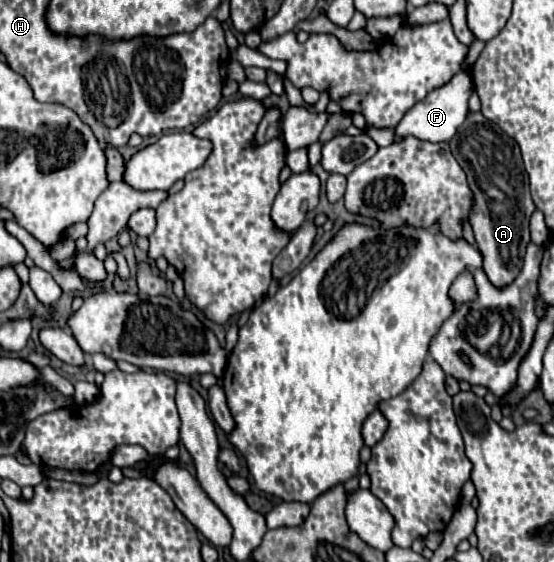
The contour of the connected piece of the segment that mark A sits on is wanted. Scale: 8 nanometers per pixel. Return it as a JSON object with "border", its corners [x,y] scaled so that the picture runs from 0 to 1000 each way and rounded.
{"border":[[[850,201],[810,258],[854,336],[857,368],[847,397],[861,425],[861,443],[872,454],[872,482],[894,511],[908,514],[930,500],[944,475],[944,450],[955,436],[955,386],[966,375],[937,258],[868,201]]]}

